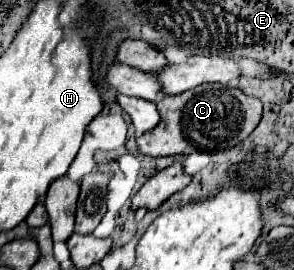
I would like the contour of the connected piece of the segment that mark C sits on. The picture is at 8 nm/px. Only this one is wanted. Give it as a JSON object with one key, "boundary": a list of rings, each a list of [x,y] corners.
{"boundary":[[[203,84],[177,96],[165,96],[157,102],[161,122],[137,136],[137,148],[147,156],[171,156],[191,152],[219,152],[241,144],[261,120],[261,102],[243,94],[235,86]]]}

